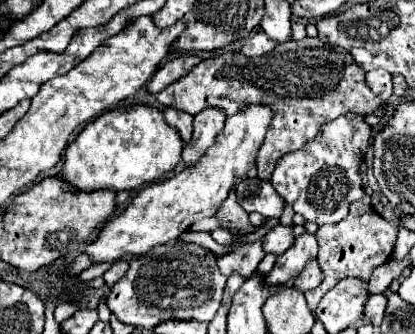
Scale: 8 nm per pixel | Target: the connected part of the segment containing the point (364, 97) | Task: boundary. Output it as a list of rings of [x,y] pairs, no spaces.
[[[305,37],[301,41],[291,39],[277,45],[267,55],[249,57],[249,59],[241,53],[221,53],[217,57],[209,57],[201,61],[199,65],[193,67],[193,71],[187,77],[175,81],[175,107],[191,115],[197,115],[207,107],[217,107],[223,113],[227,113],[227,117],[239,113],[245,105],[267,105],[269,109],[273,109],[273,121],[269,125],[269,133],[265,135],[265,141],[257,153],[257,177],[263,181],[271,179],[277,161],[285,153],[301,149],[321,131],[325,123],[345,113],[371,115],[379,107],[379,103],[381,101],[377,101],[377,95],[373,95],[365,85],[365,71],[357,65],[357,61],[353,61],[351,53],[347,49],[325,45],[319,37]]]

